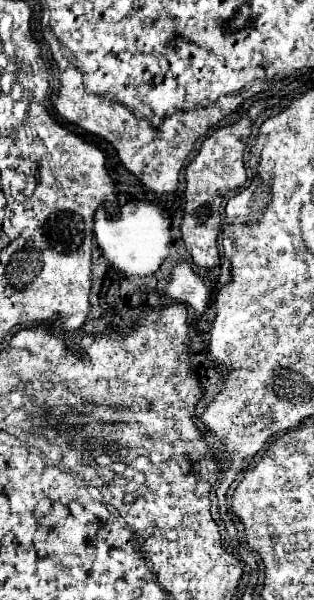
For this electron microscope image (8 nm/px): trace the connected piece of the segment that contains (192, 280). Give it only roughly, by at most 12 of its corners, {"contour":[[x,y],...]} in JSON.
{"contour":[[175,266],[167,296],[197,316],[211,300],[199,274]]}

